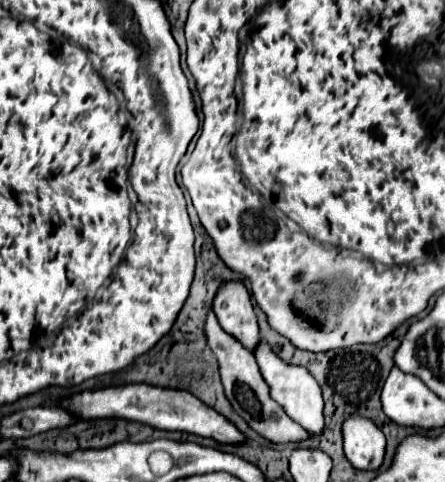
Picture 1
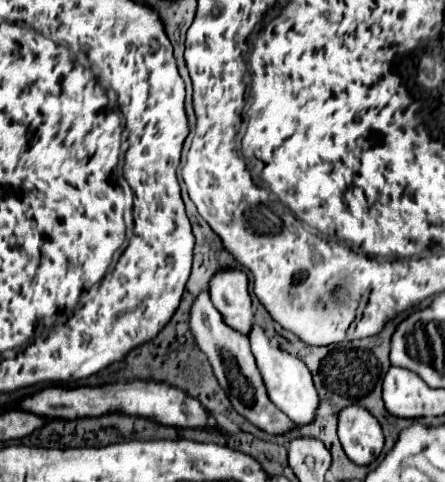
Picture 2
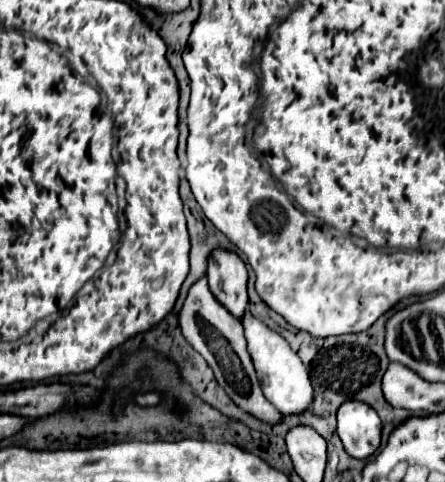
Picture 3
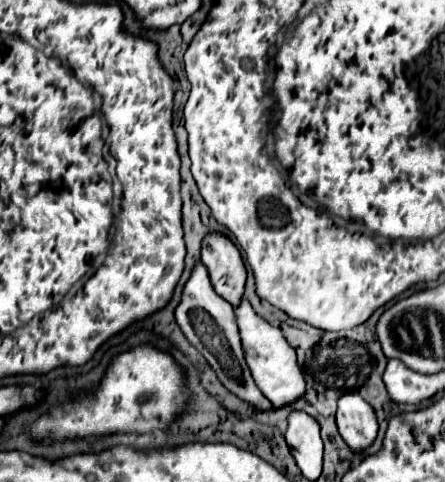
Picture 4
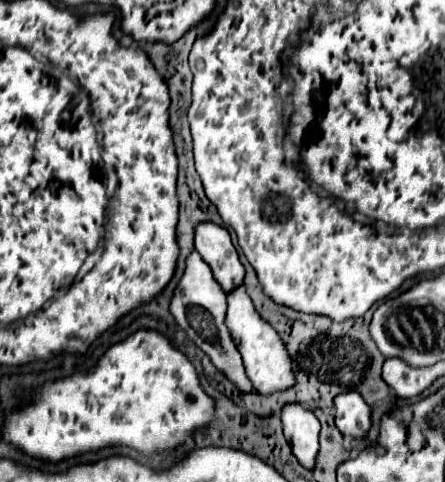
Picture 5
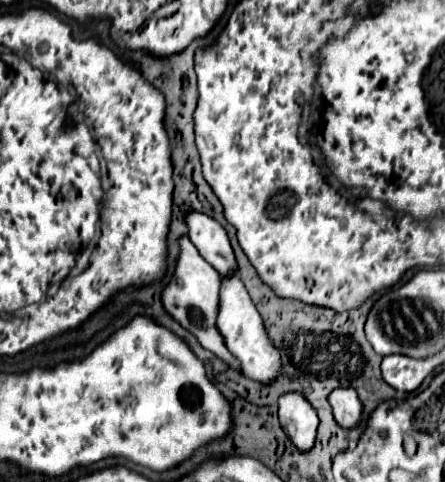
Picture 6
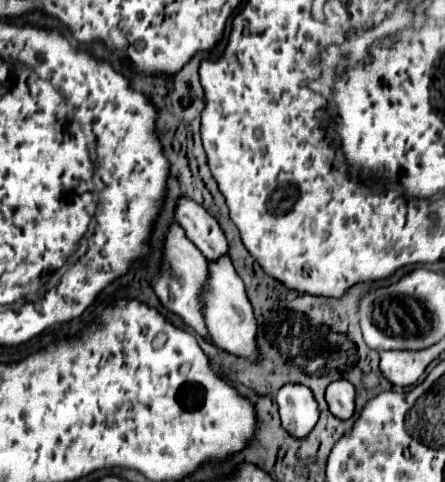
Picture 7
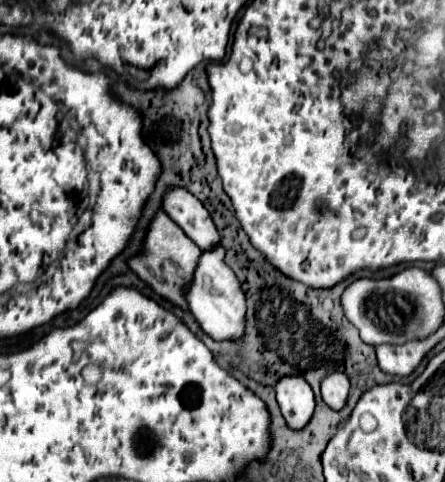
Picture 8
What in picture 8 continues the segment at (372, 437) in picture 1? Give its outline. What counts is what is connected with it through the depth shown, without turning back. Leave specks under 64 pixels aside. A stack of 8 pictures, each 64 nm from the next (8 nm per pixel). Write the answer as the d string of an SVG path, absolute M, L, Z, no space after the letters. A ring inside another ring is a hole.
M334 372L322 380L322 400L332 408L332 410L342 410L348 402L350 394L350 382L348 376L342 372Z

